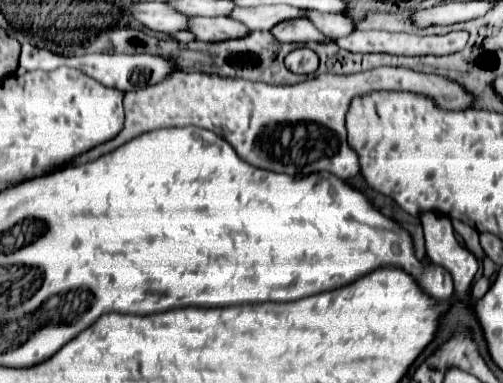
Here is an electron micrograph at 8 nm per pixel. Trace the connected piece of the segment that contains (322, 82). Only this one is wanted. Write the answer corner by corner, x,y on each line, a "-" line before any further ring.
378,67
378,69
356,73
356,75
320,75
318,79
308,79
306,83
286,85
286,87
250,83
244,79
224,79
224,77
210,75
210,73
176,71
158,85
128,91
124,95
126,121
124,121
122,131
114,139
110,139
102,145
96,145
94,149
74,157
66,165
70,167
70,165
82,165
82,163
94,161
94,159
114,151
116,147
128,143
130,139
134,139
146,131
154,131
154,129
162,129
162,127
194,125
194,127
210,129
216,135
220,135
222,139
226,139
234,147
234,151
244,161
252,163
254,167
270,169
276,173
288,173
288,175
310,175
310,173
318,173
318,171
328,171
328,173
336,175
338,179
346,181
346,179
360,173
360,163
358,163
356,151
352,151
352,147
346,141
344,115
350,107
350,101
356,95
366,95
372,91
410,91
416,95
430,95
432,99
436,99
436,107
444,107
444,109
464,109
464,107
468,109
472,103
472,97
458,83
454,83
450,79
442,79
438,75
426,75
426,73
418,73
418,71
404,69
404,67

